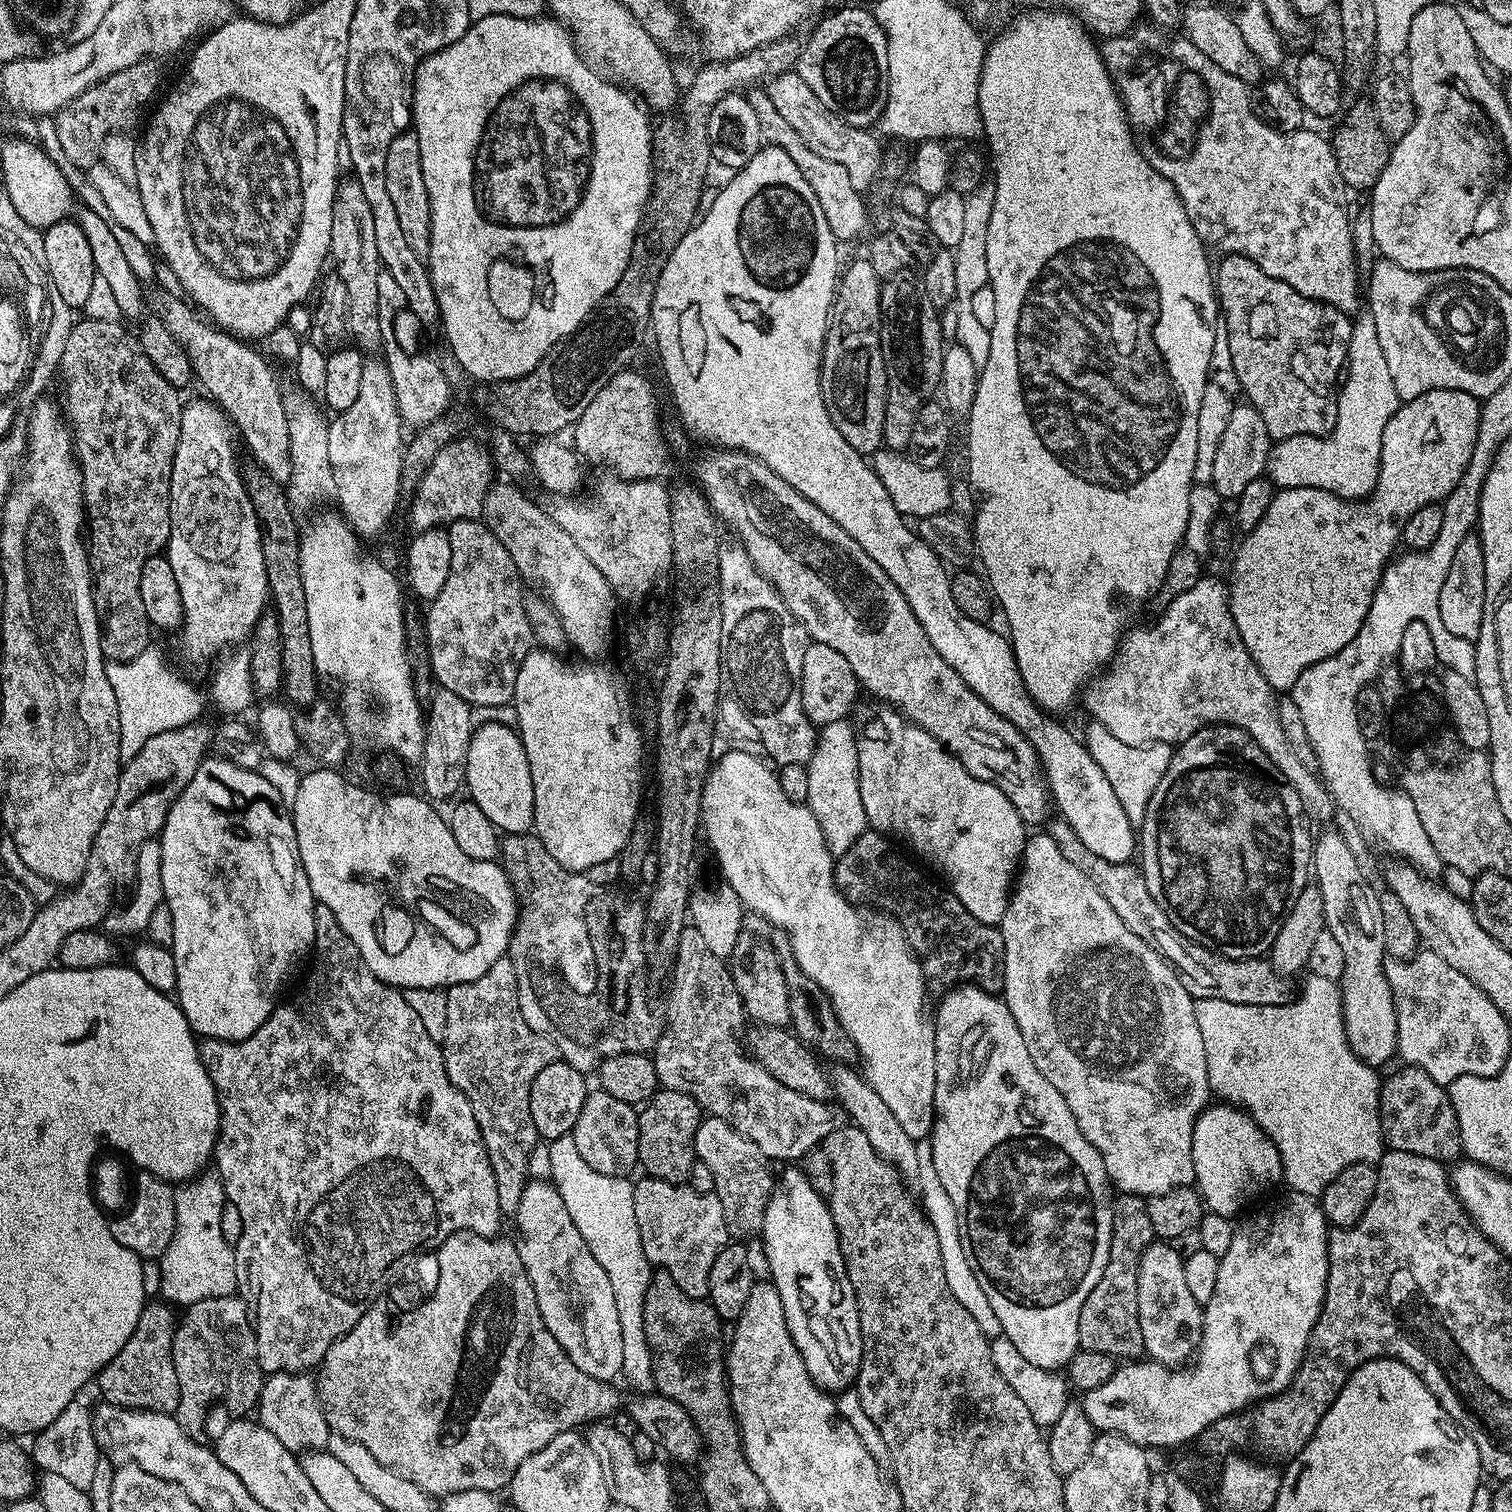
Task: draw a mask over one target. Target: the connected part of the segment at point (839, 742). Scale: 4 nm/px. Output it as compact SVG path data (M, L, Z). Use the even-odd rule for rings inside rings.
M847 719L830 722L819 729L816 737L816 749L806 765L810 778L810 794L808 795L808 809L818 818L818 826L822 826L822 838L826 838L826 846L831 850L833 857L840 857L858 842L863 832L869 831L866 810L862 810L862 794L858 790L858 762L856 761L855 727L848 728Z

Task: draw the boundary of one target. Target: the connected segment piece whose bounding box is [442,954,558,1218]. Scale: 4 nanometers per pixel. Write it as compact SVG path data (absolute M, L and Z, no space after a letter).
M507 954L482 978L447 989L446 1034L442 1041L444 1065L450 1082L470 1102L490 1166L498 1186L498 1206L505 1217L515 1217L522 1190L528 1185L530 1150L538 1142L530 1118L530 1086L541 1070L558 1058L553 1040L530 1030L518 1002L514 962Z

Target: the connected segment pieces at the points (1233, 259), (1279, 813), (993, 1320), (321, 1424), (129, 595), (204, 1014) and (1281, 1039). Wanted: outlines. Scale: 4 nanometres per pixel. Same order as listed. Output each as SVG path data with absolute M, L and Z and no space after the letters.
M1225 255L1224 260L1214 268L1214 283L1216 285L1216 298L1218 301L1218 312L1222 317L1222 328L1228 331L1228 356L1232 359L1232 372L1244 391L1243 399L1262 414L1262 422L1266 422L1266 430L1273 441L1294 438L1295 436L1327 436L1334 430L1336 421L1336 398L1338 395L1338 381L1342 376L1348 358L1348 343L1352 333L1352 320L1349 313L1339 312L1334 306L1322 304L1319 300L1311 300L1294 290L1294 286L1286 286L1278 278L1270 278L1256 263L1245 256Z
M1209 724L1186 738L1173 751L1170 766L1166 766L1166 774L1162 774L1162 782L1158 782L1146 806L1144 821L1138 826L1138 864L1146 878L1150 894L1154 894L1154 902L1162 906L1166 918L1170 918L1173 926L1186 934L1186 938L1231 960L1260 958L1271 949L1274 938L1278 938L1278 930L1282 930L1282 922L1290 906L1294 906L1298 894L1302 894L1302 890L1309 883L1314 836L1313 833L1308 833L1307 823L1309 821L1294 786L1290 786L1274 766L1274 762L1270 762L1270 758L1262 754L1254 738L1250 738L1250 734L1232 724Z
M931 1139L916 1141L916 1149L918 1150L918 1183L920 1183L918 1200L923 1207L924 1215L928 1217L934 1234L938 1234L938 1250L942 1250L942 1270L946 1270L946 1286L950 1286L950 1294L954 1294L954 1298L958 1298L958 1302L962 1302L962 1306L966 1306L970 1318L974 1318L974 1322L978 1322L978 1326L982 1326L982 1334L995 1338L1001 1335L1000 1323L997 1316L994 1315L989 1300L986 1299L986 1293L982 1291L982 1286L978 1286L978 1278L974 1278L974 1270L970 1270L970 1262L966 1262L966 1253L962 1250L962 1234L958 1226L958 1210L954 1210L954 1202L950 1202L950 1194L946 1194L942 1182L938 1182L938 1170L934 1170Z
M273 1372L265 1379L260 1391L258 1423L266 1426L282 1446L303 1454L327 1449L330 1429L320 1405L320 1390L308 1372Z
M80 318L67 329L68 337L62 340L63 350L58 369L59 379L64 379L64 404L62 400L62 415L71 431L72 442L76 454L76 463L80 465L80 477L84 487L84 506L86 509L86 547L88 549L88 565L92 568L92 586L96 594L96 609L100 612L100 641L105 657L112 662L130 662L142 654L150 646L148 632L150 625L146 618L146 606L142 606L142 566L154 554L160 554L168 547L170 538L170 478L174 466L174 454L178 446L178 434L182 422L181 393L158 370L154 370L150 358L142 350L139 339L123 328L120 322L102 322Z
M212 754L200 763L198 770L194 770L194 778L190 778L190 782L182 790L180 797L170 806L170 814L166 814L164 829L160 831L158 839L162 854L163 903L170 906L170 915L174 918L174 942L171 947L177 971L177 984L174 992L178 997L182 1014L197 1037L205 1040L234 1042L250 1038L275 1010L281 999L280 991L283 990L288 975L295 970L296 963L304 955L307 957L316 943L316 927L314 926L316 896L310 890L306 870L300 861L298 838L294 834L289 805L285 804L282 794L278 794L278 790L274 790L274 786L270 786L270 782L266 782L266 778L260 776L259 771L251 772L219 754Z
M1307 977L1304 993L1287 1004L1242 1006L1218 998L1196 1000L1194 1014L1206 1046L1208 1087L1221 1101L1235 1105L1251 1116L1276 1144L1281 1156L1283 1183L1294 1192L1313 1198L1324 1195L1326 1186L1346 1166L1379 1165L1386 1145L1380 1134L1380 1085L1377 1069L1355 1056L1347 1042L1339 983L1330 978Z

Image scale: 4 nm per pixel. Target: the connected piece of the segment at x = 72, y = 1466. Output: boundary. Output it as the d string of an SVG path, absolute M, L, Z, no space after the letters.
M77 1398L50 1422L41 1432L35 1433L36 1445L31 1445L30 1455L41 1473L49 1472L66 1478L71 1485L87 1490L94 1478L94 1469L102 1458L100 1447L96 1444L96 1431L92 1429L93 1409Z

